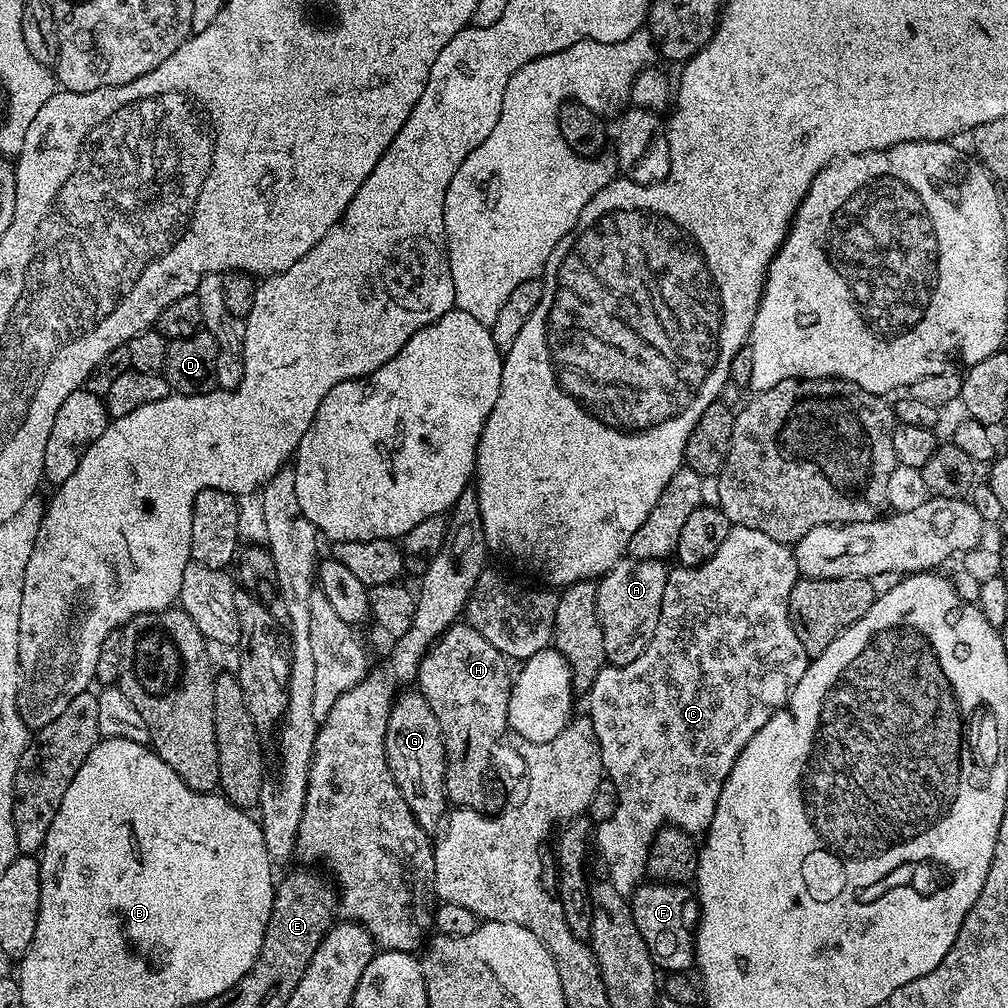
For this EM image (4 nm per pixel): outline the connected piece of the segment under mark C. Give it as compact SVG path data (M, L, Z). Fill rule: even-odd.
M733 524L729 527L722 546L714 550L714 554L706 563L699 564L696 568L676 566L669 571L666 591L662 594L662 614L658 618L658 630L654 630L650 646L646 646L646 650L642 650L642 654L638 654L634 662L621 668L605 666L601 668L598 678L594 678L592 688L586 693L589 708L587 711L591 715L594 734L600 743L607 779L612 780L618 790L618 810L614 810L614 814L606 822L595 825L594 848L595 851L600 851L600 856L608 867L607 883L612 884L614 890L618 890L618 894L631 897L645 879L648 871L648 851L658 829L668 825L683 828L689 834L707 833L714 818L714 810L718 806L718 794L722 794L722 786L730 770L734 770L738 754L742 754L746 742L750 742L750 738L754 738L754 734L758 734L758 730L762 730L762 726L770 722L772 715L787 705L792 685L799 682L802 674L806 674L810 658L806 650L802 650L802 642L798 642L798 634L794 634L788 617L790 590L794 590L797 579L796 558L789 545L769 538L768 535L762 534L762 530L750 530L750 526Z

